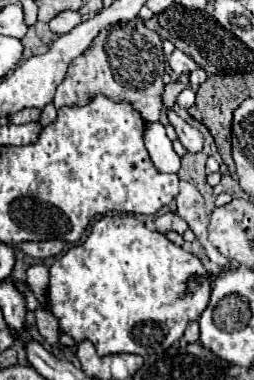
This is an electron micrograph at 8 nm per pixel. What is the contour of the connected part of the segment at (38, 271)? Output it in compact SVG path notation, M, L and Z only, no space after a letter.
M34 265L28 269L28 283L36 295L36 299L44 305L46 303L46 291L50 283L50 271L46 265Z

